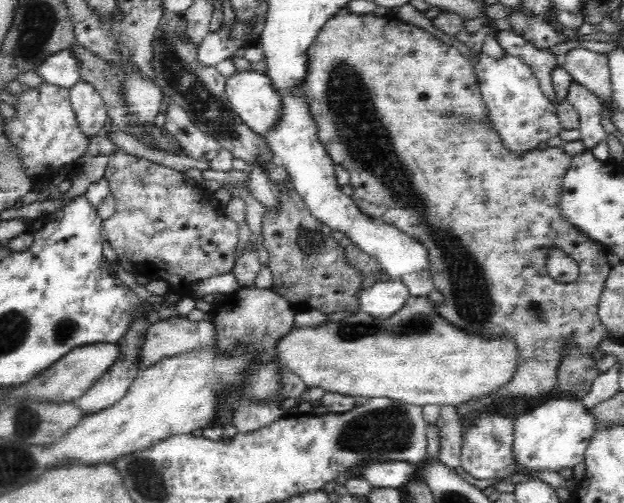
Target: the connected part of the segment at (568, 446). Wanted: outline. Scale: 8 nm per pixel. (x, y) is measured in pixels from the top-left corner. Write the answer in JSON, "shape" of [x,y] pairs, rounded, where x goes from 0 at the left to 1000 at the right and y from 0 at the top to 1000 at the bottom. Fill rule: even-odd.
{"shape":[[[907,791],[880,795],[825,835],[819,891],[825,924],[832,934],[856,942],[913,938],[928,918],[934,918],[934,903],[954,857],[952,827],[934,809],[933,799]]]}

